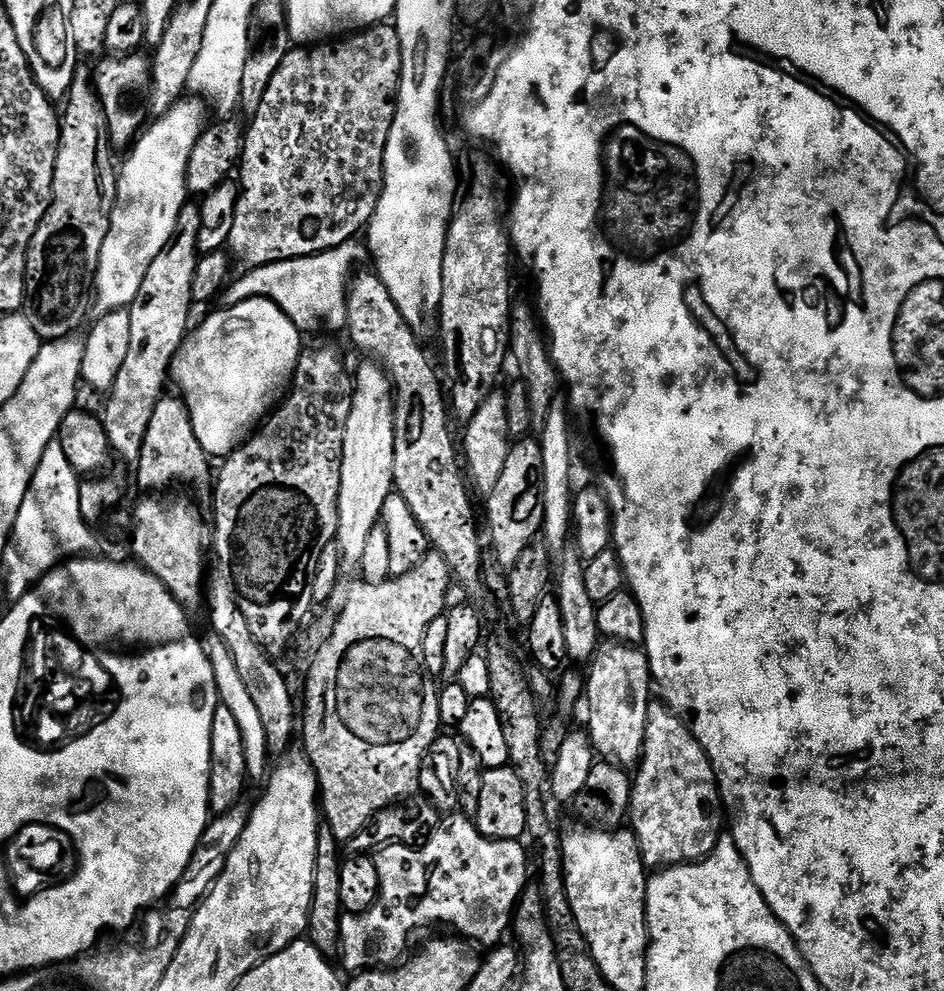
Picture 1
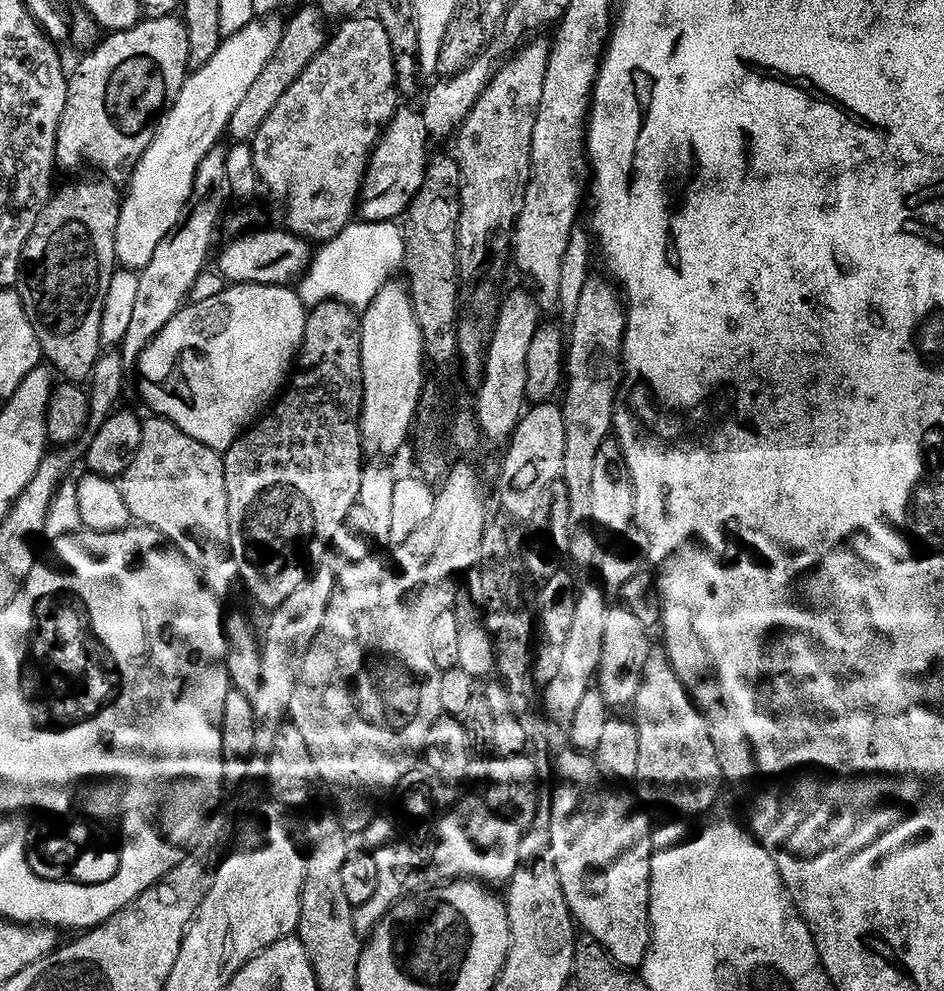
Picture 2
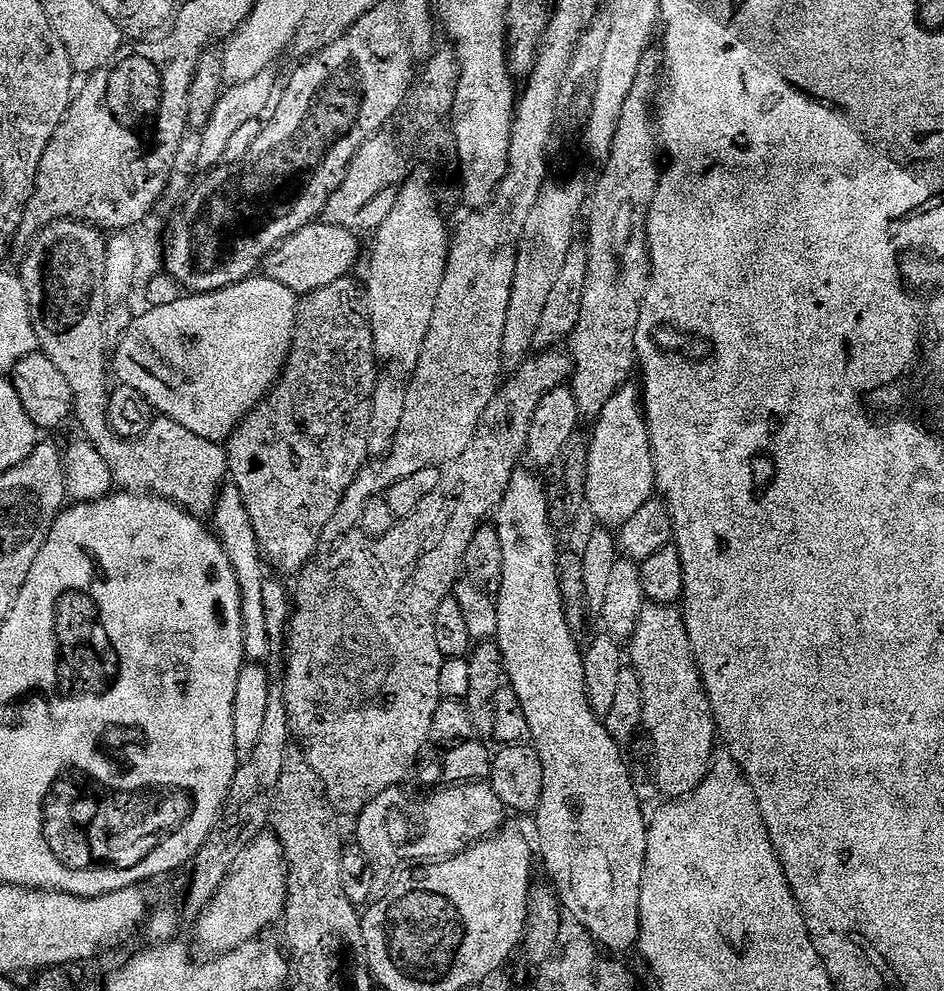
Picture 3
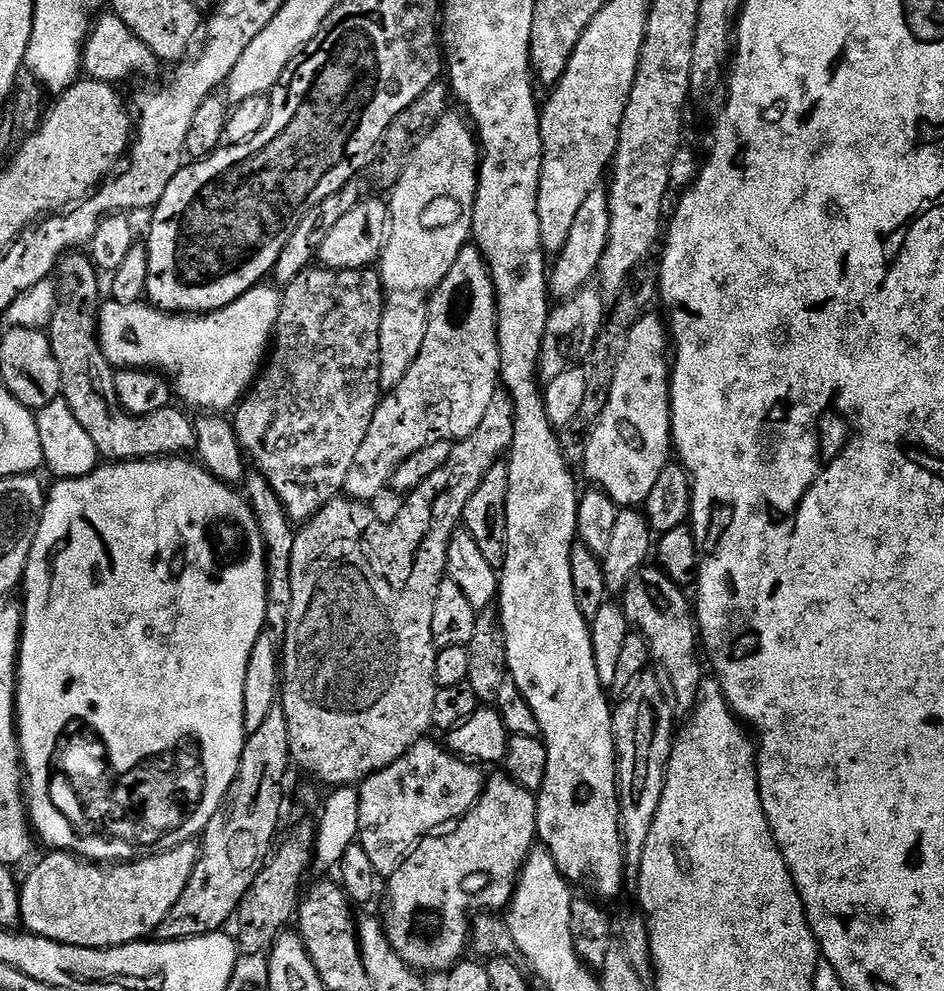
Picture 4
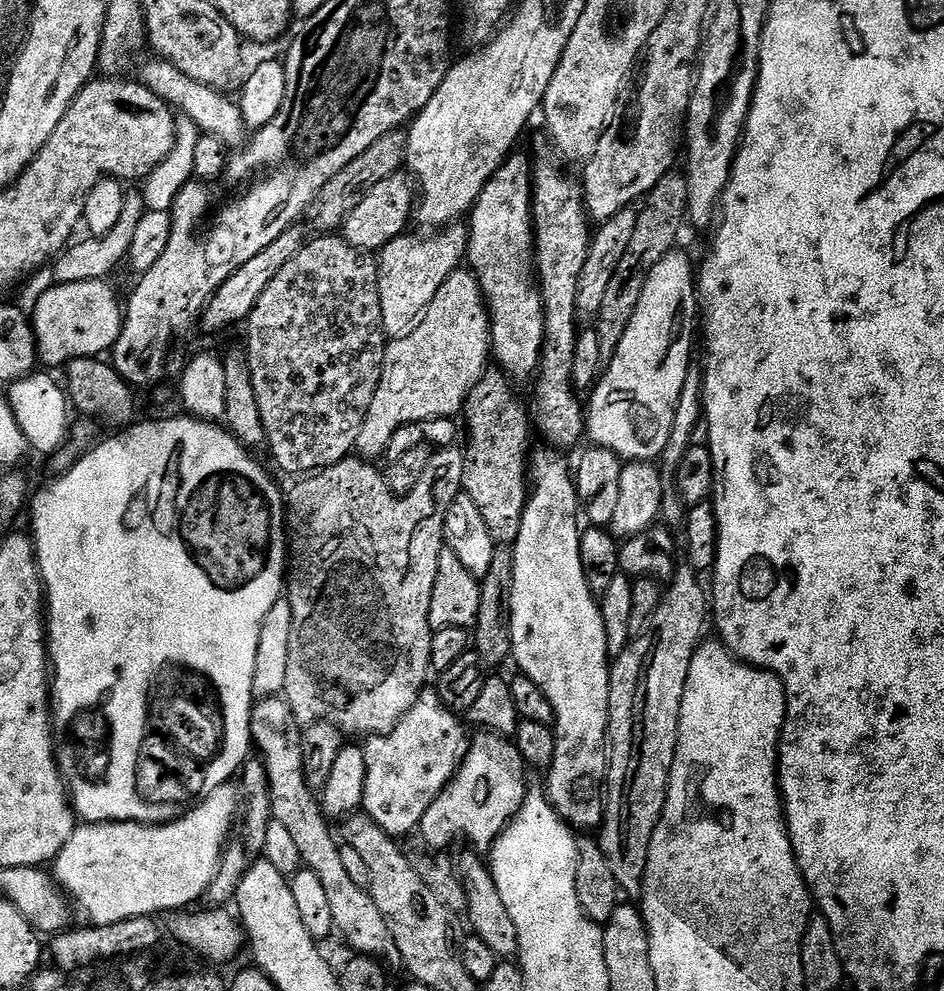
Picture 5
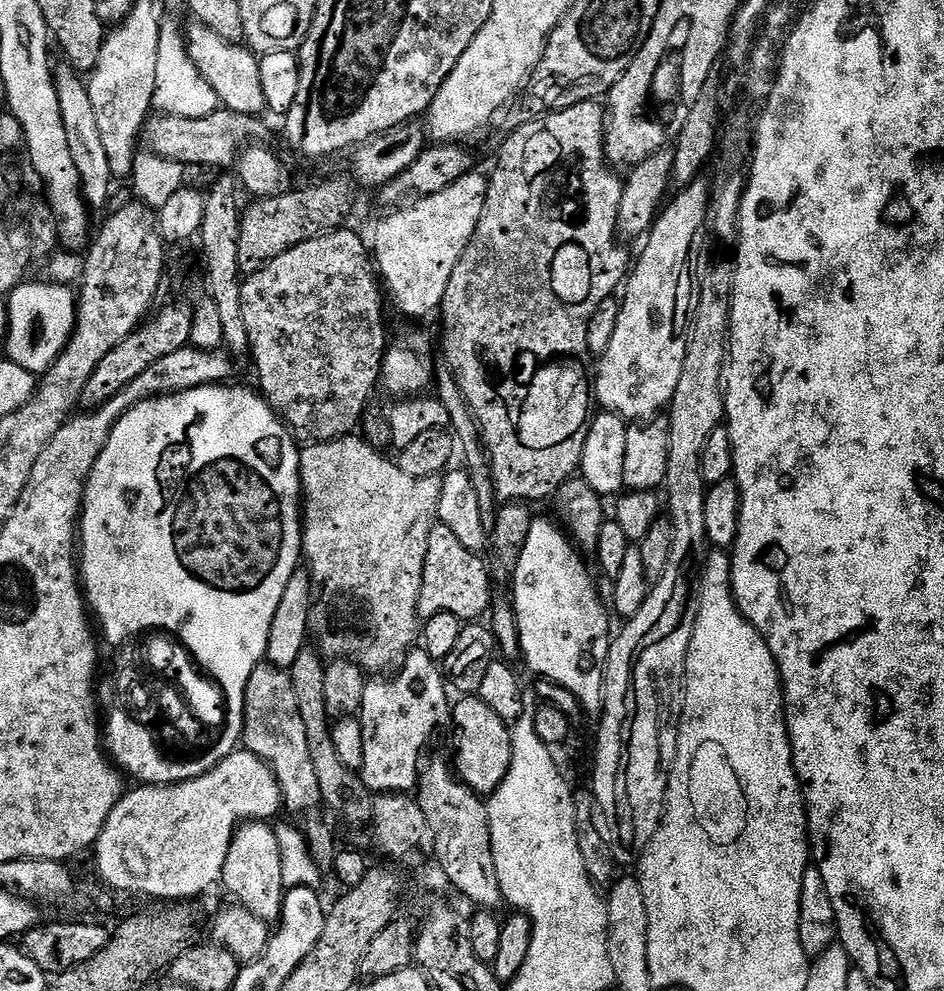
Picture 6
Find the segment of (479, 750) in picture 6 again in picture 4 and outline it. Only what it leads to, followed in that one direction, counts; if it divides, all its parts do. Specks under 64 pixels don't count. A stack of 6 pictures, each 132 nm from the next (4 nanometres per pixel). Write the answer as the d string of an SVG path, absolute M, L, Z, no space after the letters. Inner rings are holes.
M496 770L496 772L487 777L484 782L484 793L480 795L475 806L467 812L466 815L460 817L458 823L451 829L453 830L449 836L440 836L444 834L433 834L424 837L407 856L401 860L396 872L393 876L387 877L386 880L386 901L388 905L382 911L382 923L384 933L390 938L390 944L394 946L394 950L400 958L411 968L415 968L421 974L429 974L428 972L447 973L448 969L460 963L466 956L466 945L470 940L470 917L473 915L472 908L475 910L501 910L507 909L512 902L512 895L516 892L516 885L520 878L520 871L524 868L524 863L528 861L528 855L532 853L532 849L538 840L536 831L536 801L537 797L529 792L527 788L523 788L521 784L512 776L509 776L507 771Z

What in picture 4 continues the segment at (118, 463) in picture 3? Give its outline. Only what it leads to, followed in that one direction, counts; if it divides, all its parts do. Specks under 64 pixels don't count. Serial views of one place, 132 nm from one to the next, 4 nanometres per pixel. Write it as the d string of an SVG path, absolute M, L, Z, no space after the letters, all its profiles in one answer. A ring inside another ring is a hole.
M77 250L69 252L60 259L54 273L56 290L56 305L52 320L46 329L48 340L52 343L54 358L58 358L58 370L62 374L62 399L68 403L74 418L82 422L82 430L90 434L90 442L94 442L97 453L105 461L123 462L125 460L146 460L149 458L164 458L169 454L188 454L196 446L196 425L193 417L187 411L179 412L176 406L158 410L149 416L131 416L118 402L118 390L114 390L116 372L108 363L100 348L98 339L98 317L102 295L100 296L101 273L92 262L91 255Z

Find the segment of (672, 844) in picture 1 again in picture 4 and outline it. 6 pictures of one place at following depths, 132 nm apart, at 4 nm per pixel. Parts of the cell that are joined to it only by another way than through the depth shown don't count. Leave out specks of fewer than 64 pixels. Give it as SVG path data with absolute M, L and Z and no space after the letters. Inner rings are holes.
M645 566L639 568L625 586L622 607L629 625L648 639L651 659L664 667L675 707L691 710L700 699L700 686L706 679L706 673L700 669L700 660L696 657L698 621L694 615L694 604L689 593L687 596L684 592L687 591L673 582L659 566Z

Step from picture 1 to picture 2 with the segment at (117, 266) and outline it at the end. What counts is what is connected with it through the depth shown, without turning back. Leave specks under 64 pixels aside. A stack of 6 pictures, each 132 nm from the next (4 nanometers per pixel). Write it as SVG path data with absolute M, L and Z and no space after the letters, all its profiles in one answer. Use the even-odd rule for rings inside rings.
M256 18L241 32L229 35L221 43L219 50L206 62L206 66L195 69L185 79L178 98L172 104L172 108L165 114L164 121L160 123L152 145L144 151L144 157L136 164L136 170L127 181L128 193L125 191L120 206L118 218L118 230L116 231L116 258L119 267L124 270L143 270L150 266L150 258L154 258L154 250L162 246L162 242L176 229L176 223L184 215L188 200L194 190L194 178L198 174L198 166L217 147L216 144L228 130L228 123L238 110L242 98L254 86L258 74L266 70L266 62L278 50L278 42L284 33L284 24L276 21L276 18Z

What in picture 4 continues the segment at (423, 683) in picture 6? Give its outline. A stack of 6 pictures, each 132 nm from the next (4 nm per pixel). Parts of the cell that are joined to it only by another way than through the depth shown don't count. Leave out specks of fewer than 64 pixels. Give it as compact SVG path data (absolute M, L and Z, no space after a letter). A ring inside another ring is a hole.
M433 738L419 740L401 760L378 770L359 785L360 793L360 835L358 842L370 854L374 870L382 877L390 877L396 872L401 860L426 836L431 836L443 824L451 825L459 821L478 802L484 793L486 772L481 765L469 762L449 750L443 743Z

